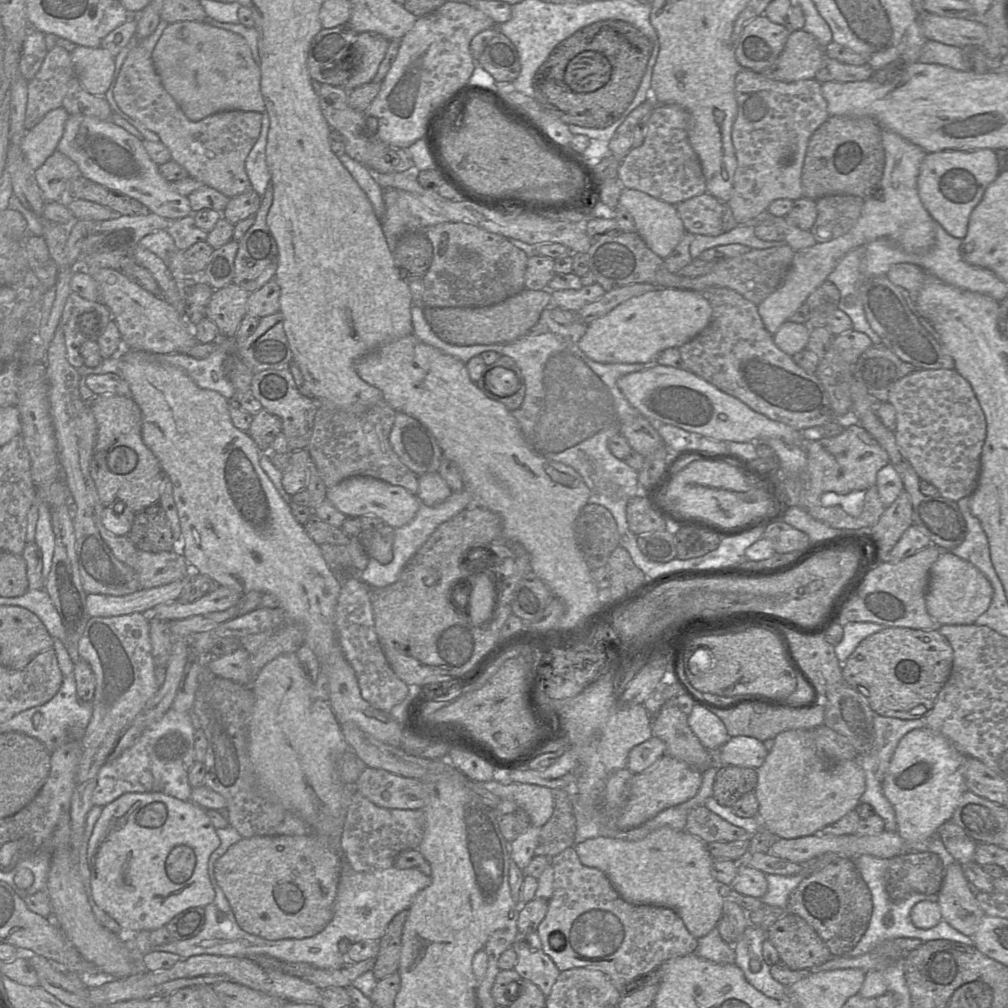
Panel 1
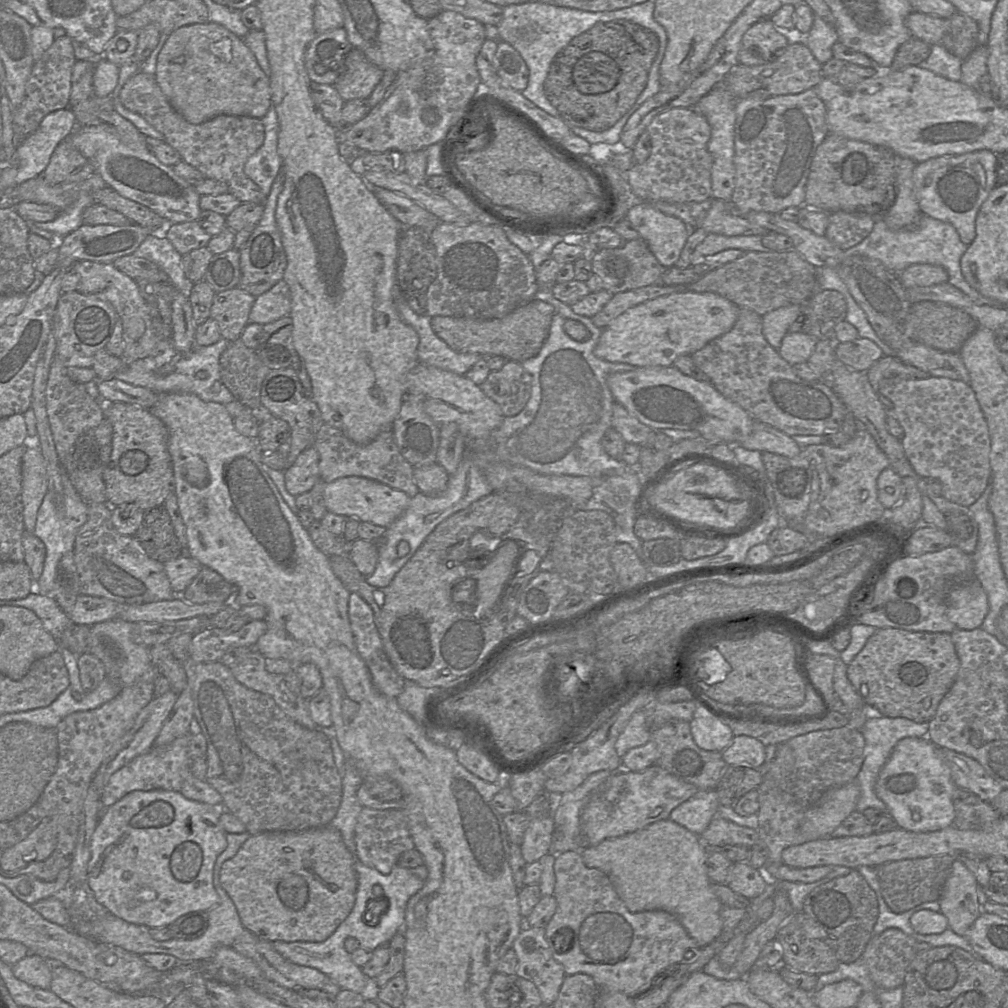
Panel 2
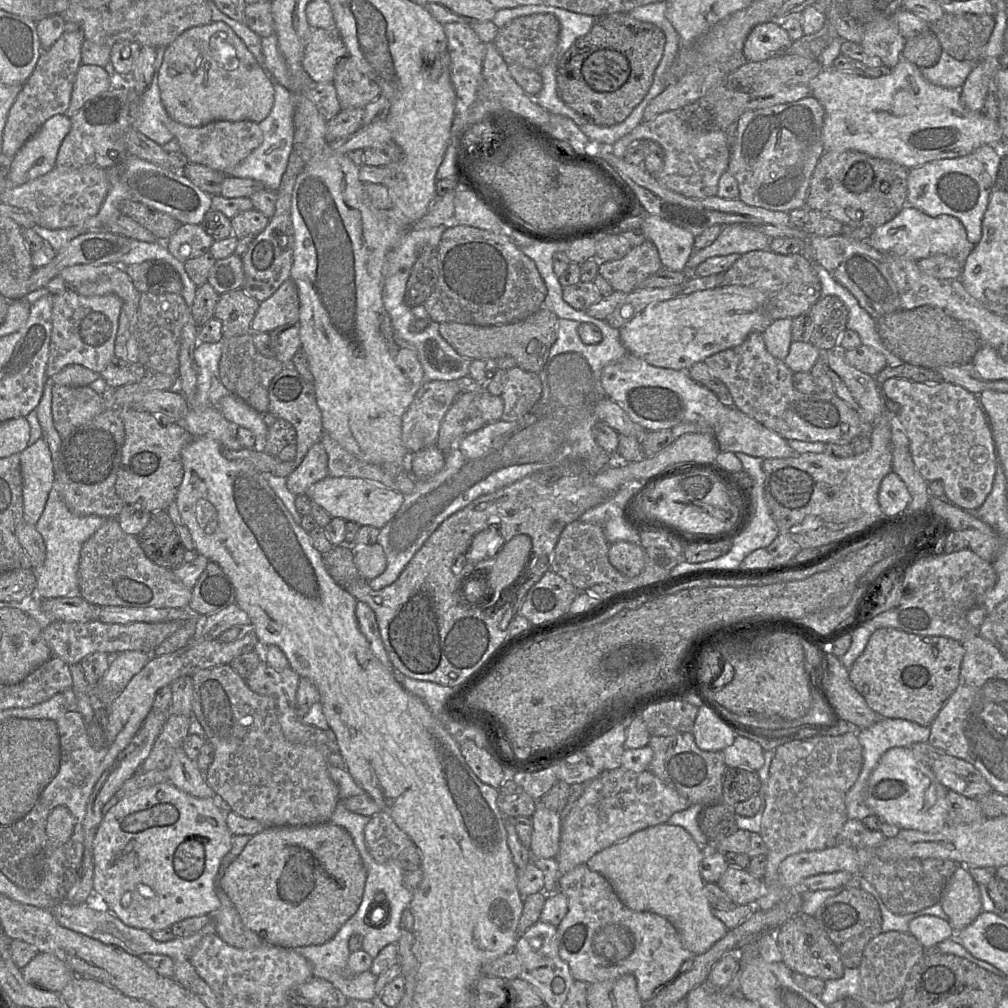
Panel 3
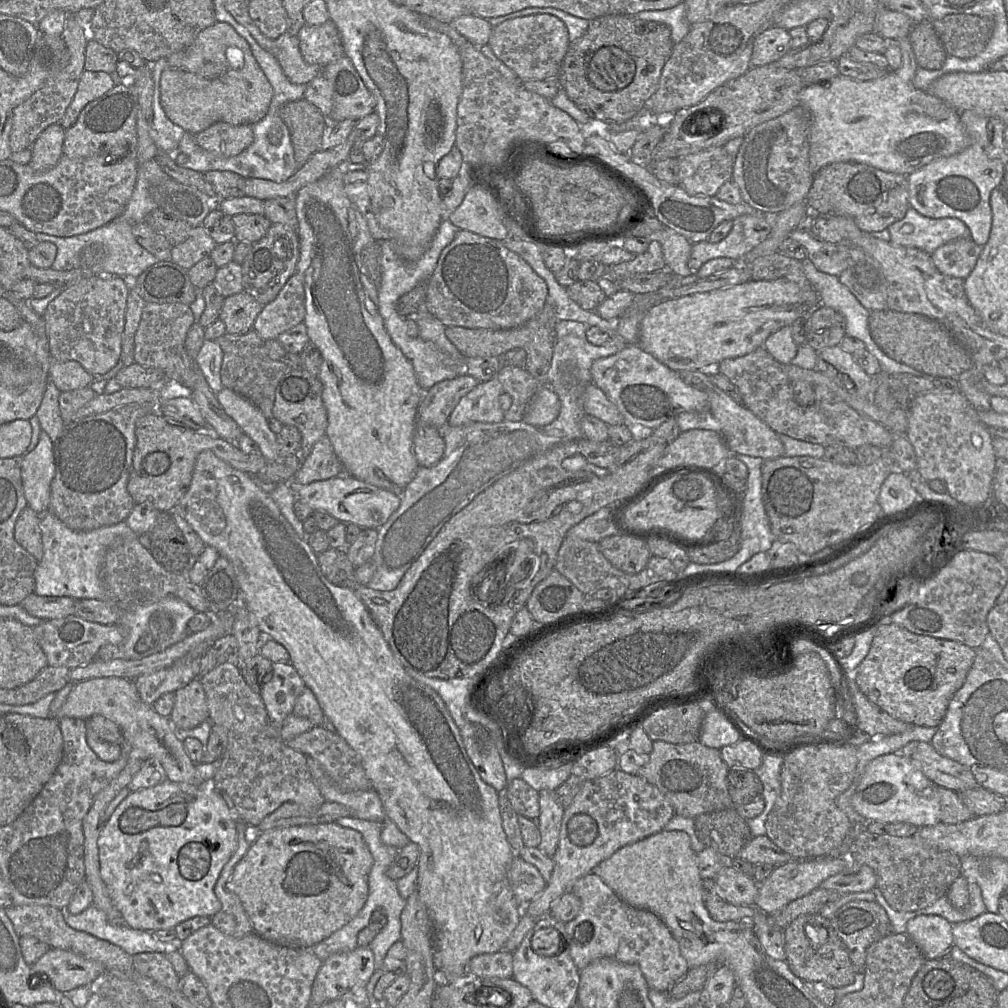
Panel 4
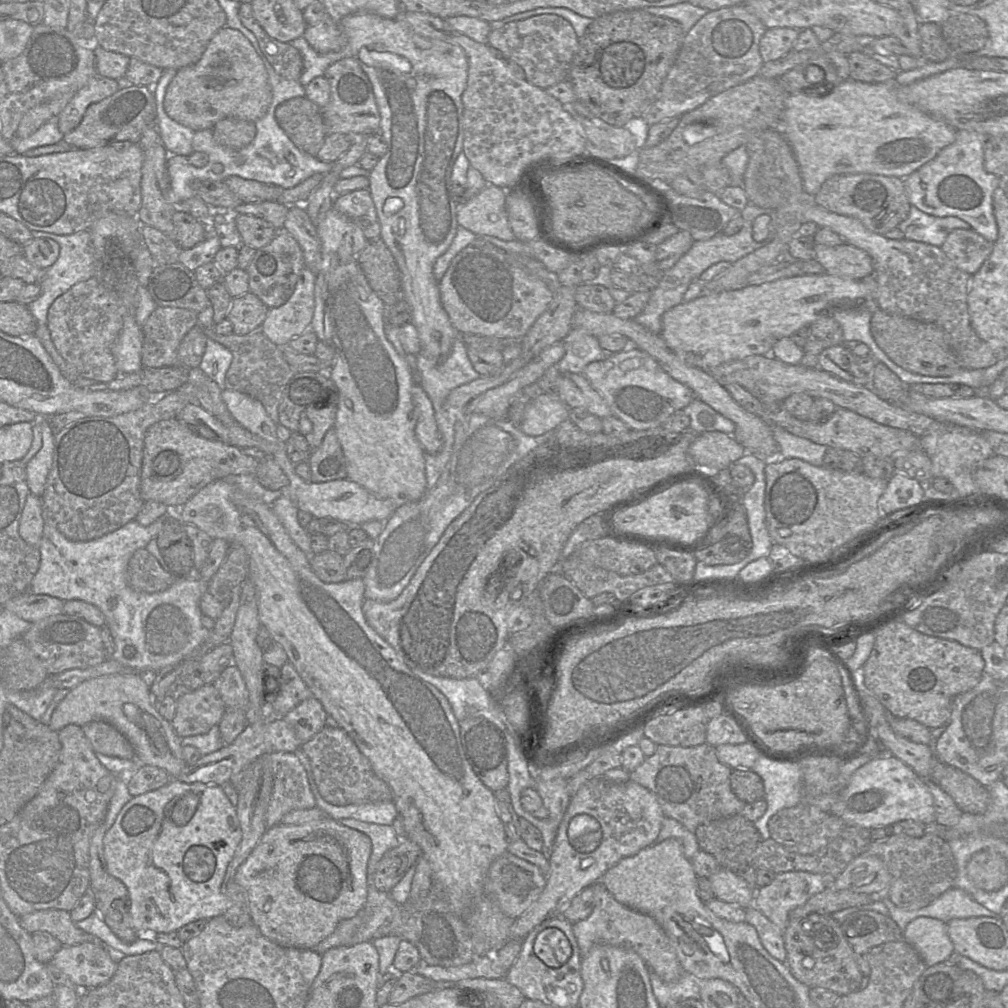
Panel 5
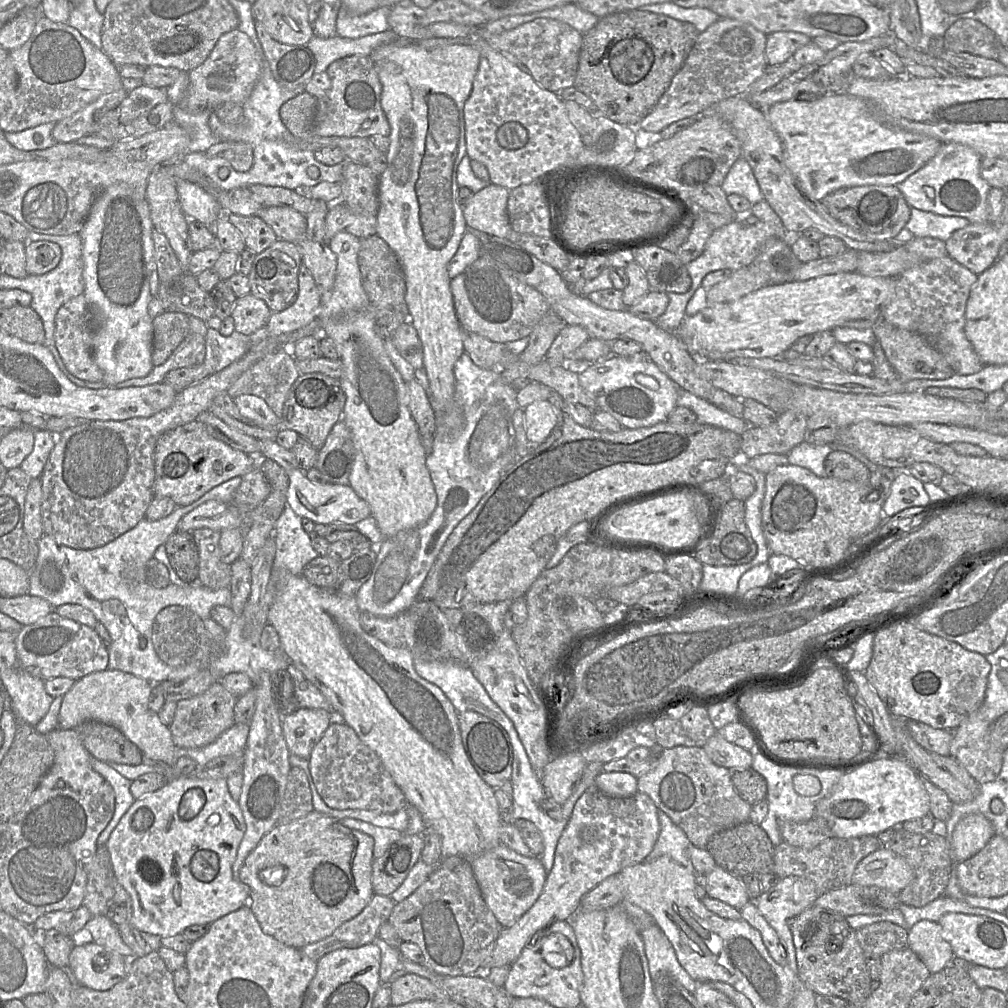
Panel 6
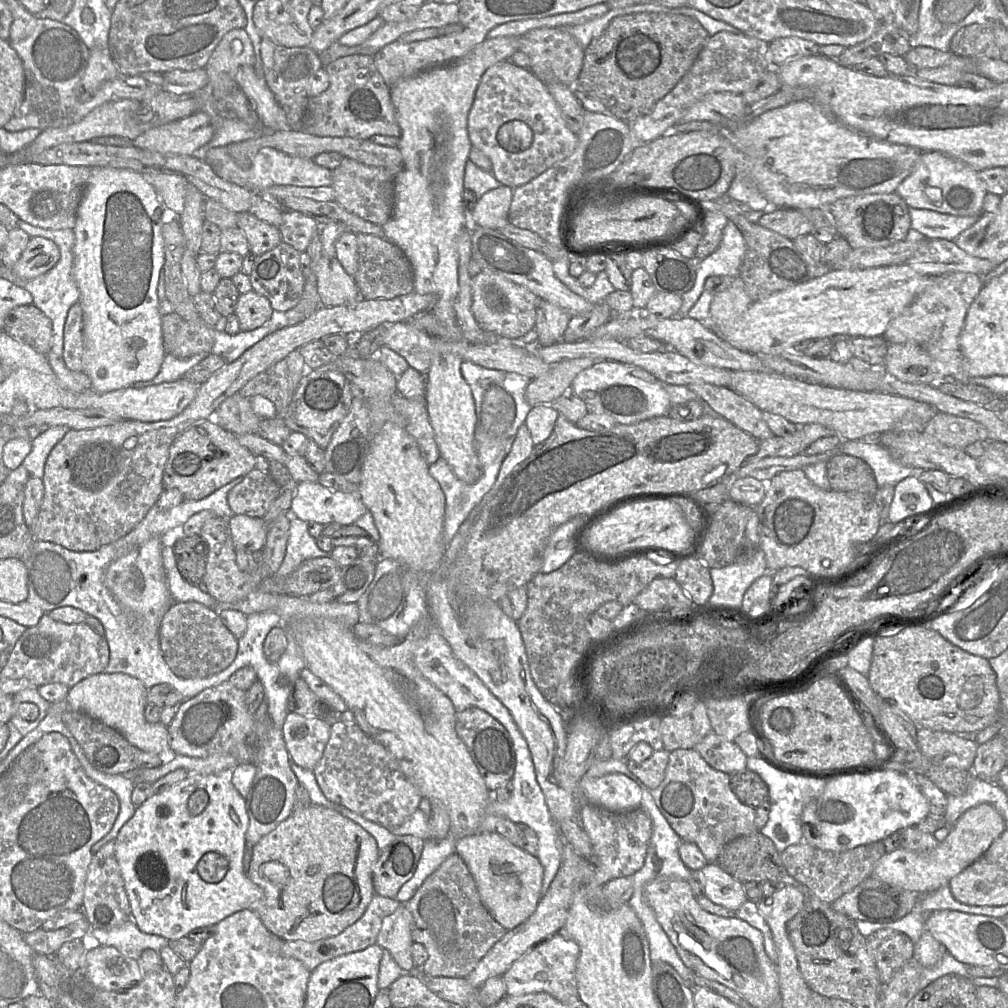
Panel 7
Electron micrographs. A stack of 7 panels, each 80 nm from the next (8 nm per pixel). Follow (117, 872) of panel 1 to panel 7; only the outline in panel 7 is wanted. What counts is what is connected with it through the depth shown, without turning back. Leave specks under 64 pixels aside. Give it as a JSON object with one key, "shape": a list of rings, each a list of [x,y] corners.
{"shape":[[[226,774],[189,775],[136,807],[114,842],[131,918],[139,929],[172,941],[187,936],[196,928],[216,925],[235,912],[254,910],[263,897],[263,891],[247,877],[244,868],[248,826],[245,798]]]}

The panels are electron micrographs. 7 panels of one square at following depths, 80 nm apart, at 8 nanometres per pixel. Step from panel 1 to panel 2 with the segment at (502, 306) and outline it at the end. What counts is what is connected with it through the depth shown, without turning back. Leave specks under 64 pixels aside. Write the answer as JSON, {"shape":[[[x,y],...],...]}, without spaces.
{"shape":[[[536,297],[498,319],[433,316],[430,323],[435,334],[456,352],[476,353],[483,357],[502,356],[521,363],[539,353],[548,337],[555,313],[551,304]]]}

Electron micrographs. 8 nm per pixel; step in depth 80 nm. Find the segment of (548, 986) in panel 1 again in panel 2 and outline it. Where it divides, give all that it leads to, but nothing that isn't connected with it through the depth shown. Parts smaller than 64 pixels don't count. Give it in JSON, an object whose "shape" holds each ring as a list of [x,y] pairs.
{"shape":[[[523,927],[513,942],[518,961],[516,976],[535,984],[543,1004],[552,1006],[566,977],[562,964],[552,956],[543,927]]]}

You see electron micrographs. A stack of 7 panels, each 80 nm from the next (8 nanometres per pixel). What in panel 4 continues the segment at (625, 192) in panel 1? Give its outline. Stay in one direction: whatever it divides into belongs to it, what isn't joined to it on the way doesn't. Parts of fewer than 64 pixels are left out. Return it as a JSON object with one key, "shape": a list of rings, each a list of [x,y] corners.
{"shape":[[[665,226],[663,229],[652,233],[650,239],[661,244],[667,270],[680,278],[692,273],[688,267],[692,243],[683,235]]]}

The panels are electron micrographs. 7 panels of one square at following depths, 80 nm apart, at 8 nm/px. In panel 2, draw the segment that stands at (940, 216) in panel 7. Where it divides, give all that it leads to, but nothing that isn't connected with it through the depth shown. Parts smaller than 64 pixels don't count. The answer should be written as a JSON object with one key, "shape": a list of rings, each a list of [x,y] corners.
{"shape":[[[921,214],[914,226],[900,230],[890,229],[884,220],[877,218],[872,232],[862,242],[843,250],[845,250],[844,253],[848,253],[848,256],[863,255],[877,259],[890,271],[896,273],[916,263],[942,266],[948,273],[947,282],[964,292],[976,303],[990,306],[1001,305],[981,295],[965,280],[961,270],[961,257],[967,248],[968,245],[960,239],[952,224]]]}

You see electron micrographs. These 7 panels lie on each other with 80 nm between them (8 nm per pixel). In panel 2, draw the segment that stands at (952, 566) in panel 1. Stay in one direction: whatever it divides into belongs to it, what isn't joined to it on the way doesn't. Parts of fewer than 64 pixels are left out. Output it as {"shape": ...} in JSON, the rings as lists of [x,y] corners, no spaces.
{"shape":[[[977,579],[953,588],[946,606],[948,619],[962,630],[981,627],[989,611],[987,594]]]}

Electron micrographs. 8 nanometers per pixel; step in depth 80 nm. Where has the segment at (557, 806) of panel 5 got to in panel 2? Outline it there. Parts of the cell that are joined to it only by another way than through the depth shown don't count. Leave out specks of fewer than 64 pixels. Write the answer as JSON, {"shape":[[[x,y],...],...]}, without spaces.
{"shape":[[[551,816],[530,820],[520,845],[527,864],[539,861],[551,852],[555,823]]]}

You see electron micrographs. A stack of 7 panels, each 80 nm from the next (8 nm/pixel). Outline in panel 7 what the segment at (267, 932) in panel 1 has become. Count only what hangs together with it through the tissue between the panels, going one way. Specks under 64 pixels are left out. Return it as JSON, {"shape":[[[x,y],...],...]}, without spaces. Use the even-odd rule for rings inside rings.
{"shape":[[[310,804],[305,808],[298,808],[284,821],[282,821],[275,829],[266,834],[261,840],[253,847],[252,858],[250,864],[246,870],[247,877],[256,885],[258,885],[263,891],[262,899],[254,907],[255,912],[260,918],[266,929],[277,936],[280,939],[286,941],[306,941],[314,942],[317,940],[329,938],[342,932],[345,928],[356,922],[366,911],[369,903],[371,902],[375,892],[372,882],[373,867],[380,856],[381,851],[378,849],[376,840],[372,835],[365,831],[361,826],[346,818],[339,812],[326,808],[324,806],[318,806]],[[267,862],[279,862],[285,866],[281,877],[269,876],[261,877],[259,871],[261,866]]]}

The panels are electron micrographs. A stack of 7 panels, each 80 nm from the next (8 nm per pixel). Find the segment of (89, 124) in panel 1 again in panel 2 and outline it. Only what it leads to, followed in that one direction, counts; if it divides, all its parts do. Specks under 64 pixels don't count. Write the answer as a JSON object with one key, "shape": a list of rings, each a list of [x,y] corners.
{"shape":[[[98,126],[76,127],[71,134],[71,141],[74,147],[90,160],[95,167],[95,174],[98,174],[103,179],[107,187],[130,200],[148,207],[168,224],[198,220],[202,212],[199,206],[201,195],[197,193],[194,185],[176,175],[171,166],[162,164],[149,148],[132,148]]]}

